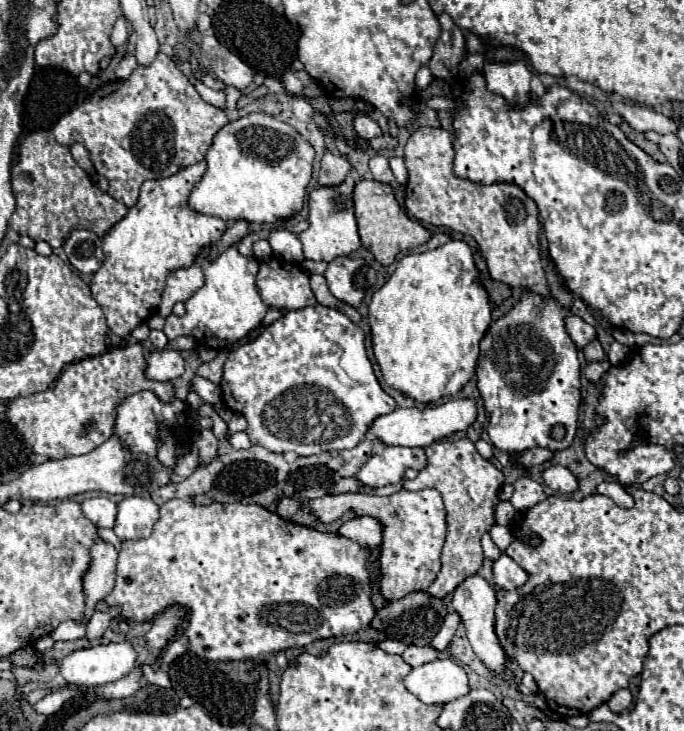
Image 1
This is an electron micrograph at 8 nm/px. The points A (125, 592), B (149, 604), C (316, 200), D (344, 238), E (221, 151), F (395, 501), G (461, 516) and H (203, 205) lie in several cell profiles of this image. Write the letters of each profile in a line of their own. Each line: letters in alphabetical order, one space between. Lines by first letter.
A B
C D
E H
F
G

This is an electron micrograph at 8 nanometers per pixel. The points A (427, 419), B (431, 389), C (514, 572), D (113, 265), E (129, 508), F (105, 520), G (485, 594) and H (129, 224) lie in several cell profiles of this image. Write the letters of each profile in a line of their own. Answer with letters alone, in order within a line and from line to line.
A
B
C
D H
E
F
G

